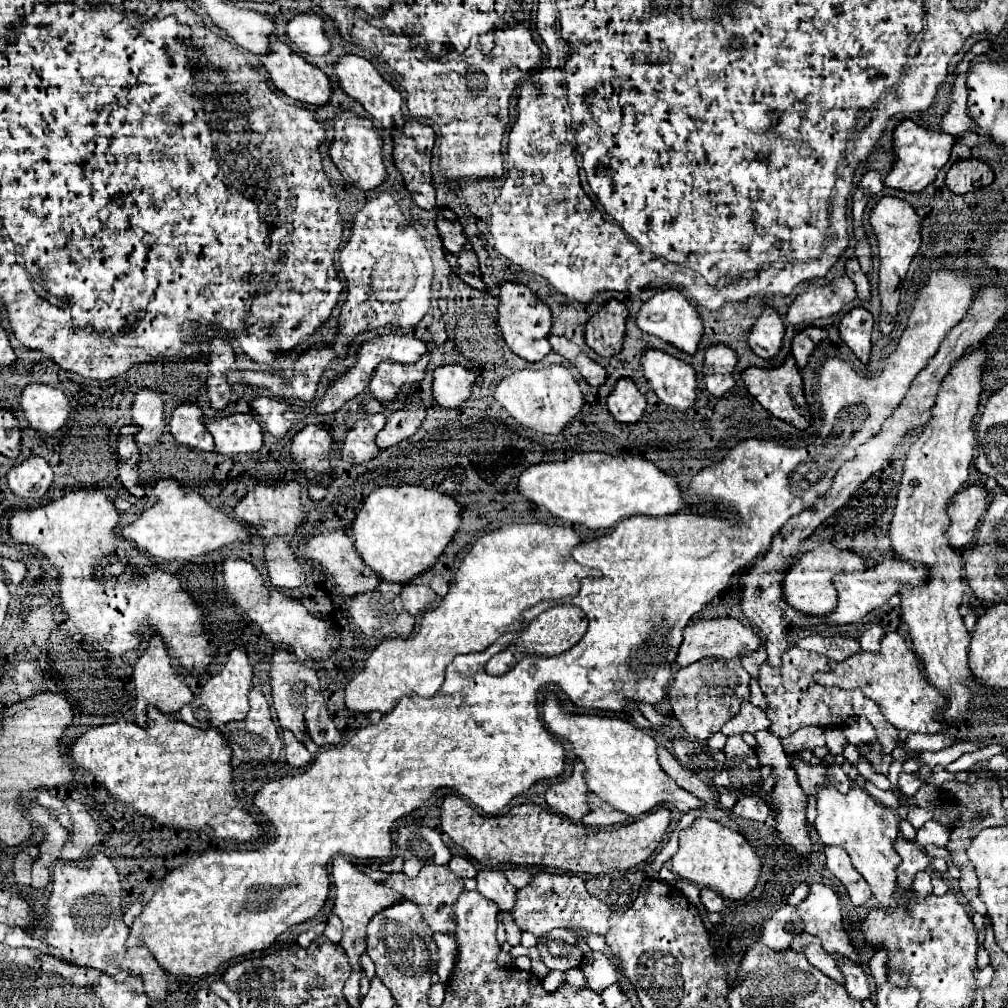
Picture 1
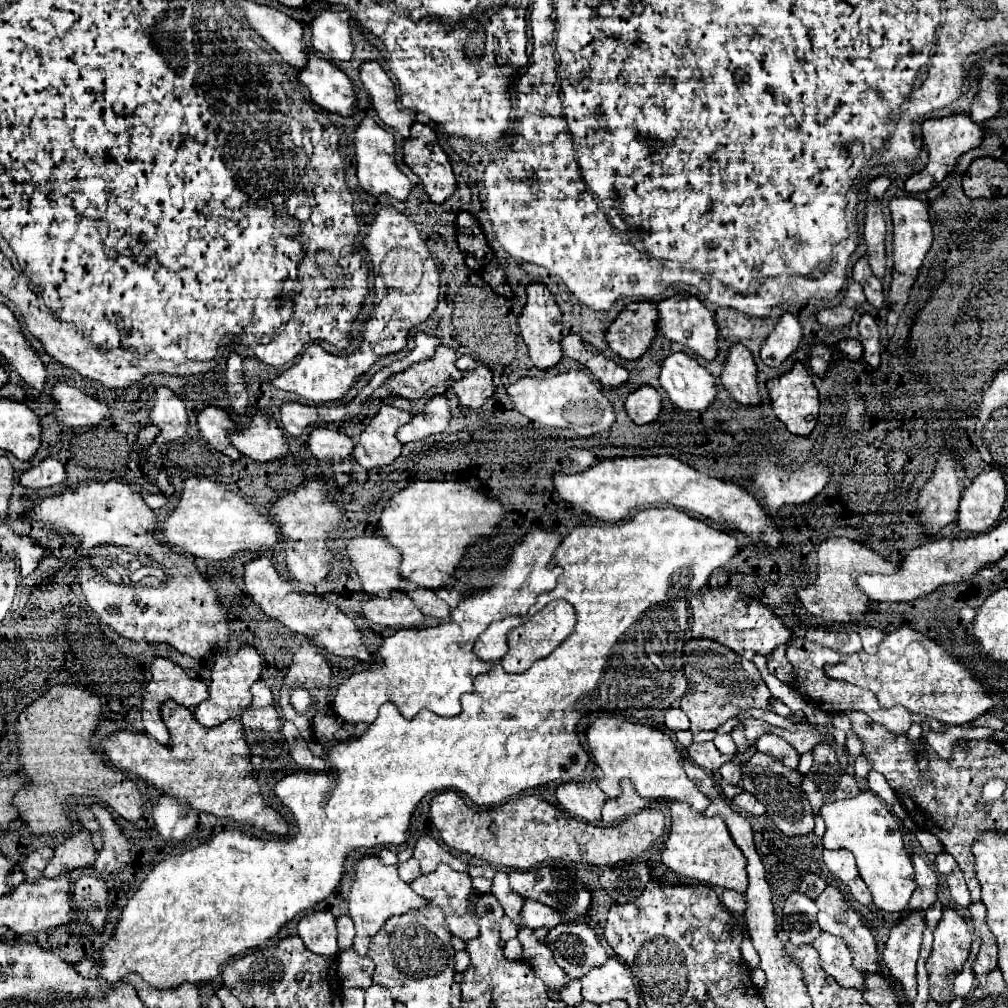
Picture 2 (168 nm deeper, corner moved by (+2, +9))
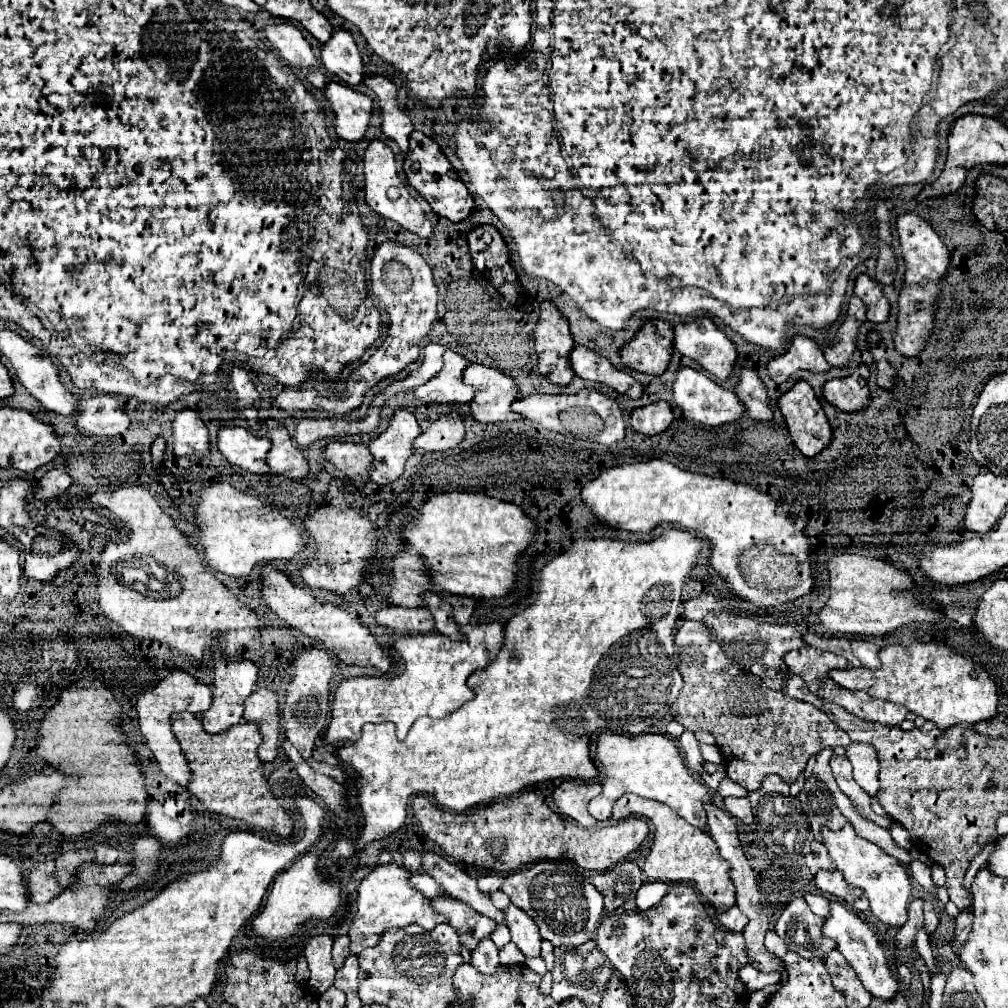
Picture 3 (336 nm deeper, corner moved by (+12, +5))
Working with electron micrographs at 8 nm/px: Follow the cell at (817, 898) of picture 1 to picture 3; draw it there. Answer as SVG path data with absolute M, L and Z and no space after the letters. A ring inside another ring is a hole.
M830 902L830 914L824 918L822 934L836 942L840 954L848 960L848 964L854 968L856 976L860 978L860 982L872 996L890 1000L898 992L898 988L900 988L898 978L886 966L886 956L880 946L880 940L874 936L874 932L868 928L868 924L862 922L854 912L850 912L840 902Z

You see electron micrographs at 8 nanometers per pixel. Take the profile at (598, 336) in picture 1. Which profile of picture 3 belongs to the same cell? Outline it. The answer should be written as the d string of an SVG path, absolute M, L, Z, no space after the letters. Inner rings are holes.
M646 320L618 354L632 370L662 374L672 358L672 324L664 320Z

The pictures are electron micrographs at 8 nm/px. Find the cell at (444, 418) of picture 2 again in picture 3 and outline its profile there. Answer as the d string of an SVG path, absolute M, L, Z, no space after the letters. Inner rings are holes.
M444 414L436 422L430 422L412 442L412 446L426 446L426 450L448 450L454 448L464 438L462 416Z

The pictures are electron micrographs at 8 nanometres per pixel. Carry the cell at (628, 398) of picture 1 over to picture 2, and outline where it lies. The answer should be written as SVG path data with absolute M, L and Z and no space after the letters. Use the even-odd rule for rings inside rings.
M642 386L628 396L626 412L636 424L652 424L662 412L662 398L652 386Z

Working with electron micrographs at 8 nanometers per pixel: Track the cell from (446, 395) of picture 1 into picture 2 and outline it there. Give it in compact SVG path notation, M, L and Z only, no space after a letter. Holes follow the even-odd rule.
M464 354L458 358L458 368L462 370L464 378L454 382L452 388L454 388L460 404L468 406L468 408L484 406L496 392L496 384L492 380L490 366Z

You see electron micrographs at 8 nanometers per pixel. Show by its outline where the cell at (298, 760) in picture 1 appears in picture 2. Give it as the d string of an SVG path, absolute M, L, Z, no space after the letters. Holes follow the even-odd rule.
M292 740L290 742L290 756L294 758L294 762L300 766L300 768L306 768L306 770L318 770L318 772L326 772L326 768L330 768L330 764L326 764L324 758L318 758L314 756L306 742L304 740Z

